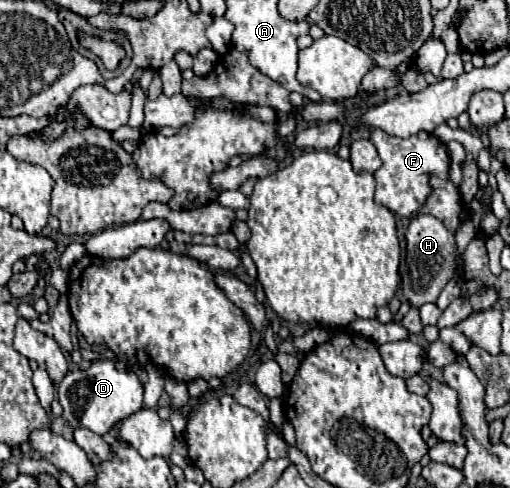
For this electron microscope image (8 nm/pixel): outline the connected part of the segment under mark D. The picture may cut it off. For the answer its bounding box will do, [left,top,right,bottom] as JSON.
[57,361,143,435]

